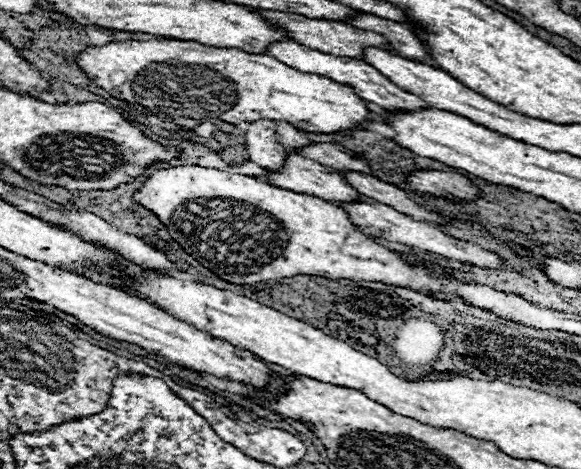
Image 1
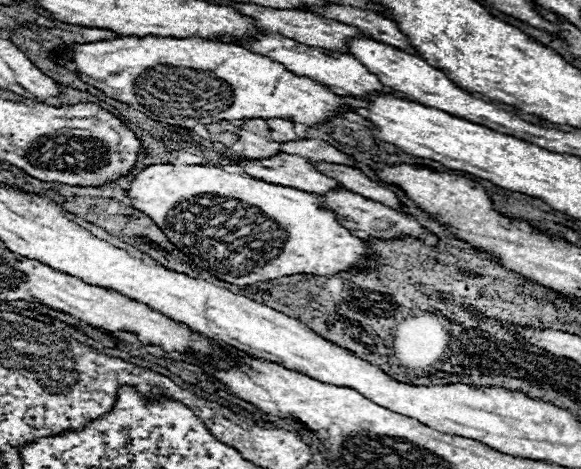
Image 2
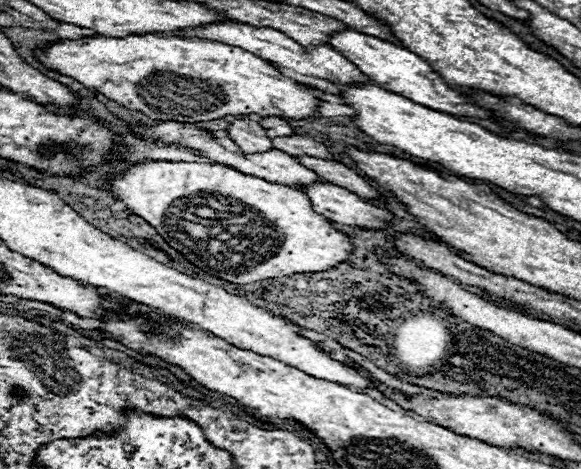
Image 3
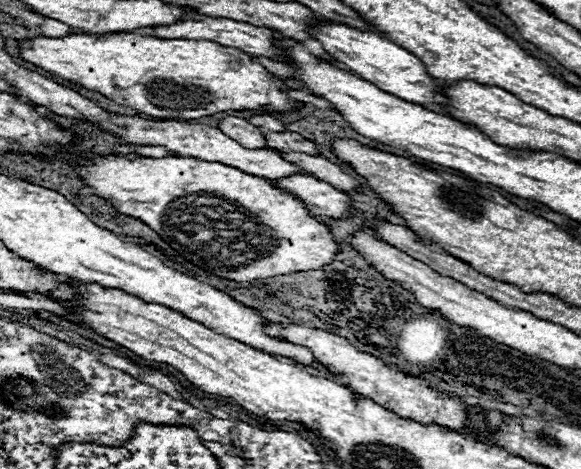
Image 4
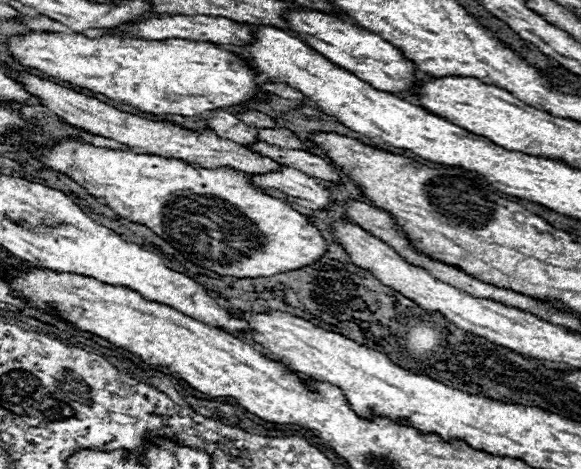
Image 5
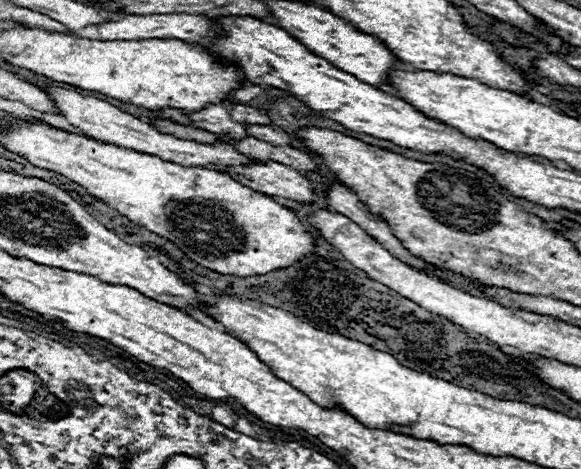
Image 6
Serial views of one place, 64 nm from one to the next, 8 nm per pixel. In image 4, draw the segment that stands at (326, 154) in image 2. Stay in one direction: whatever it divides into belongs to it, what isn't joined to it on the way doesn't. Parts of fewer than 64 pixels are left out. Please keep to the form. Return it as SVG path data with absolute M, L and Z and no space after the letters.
M288 130L286 132L270 132L270 134L266 132L264 136L266 136L266 142L270 148L278 148L282 152L304 152L304 154L312 154L312 156L318 154L316 146L296 132L288 132Z

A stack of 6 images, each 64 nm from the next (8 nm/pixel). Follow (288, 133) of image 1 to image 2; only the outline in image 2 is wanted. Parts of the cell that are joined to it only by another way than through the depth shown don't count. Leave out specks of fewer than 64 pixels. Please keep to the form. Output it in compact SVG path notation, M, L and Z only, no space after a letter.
M268 118L266 120L270 124L270 136L276 142L288 142L288 140L298 140L296 132L294 132L294 124L282 118Z

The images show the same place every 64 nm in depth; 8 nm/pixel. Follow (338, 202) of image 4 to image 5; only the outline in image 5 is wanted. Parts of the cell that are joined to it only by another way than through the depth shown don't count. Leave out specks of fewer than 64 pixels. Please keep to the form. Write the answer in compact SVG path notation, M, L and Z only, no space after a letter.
M282 166L270 174L250 174L250 178L256 188L262 188L262 192L296 202L308 210L322 210L330 202L330 192L326 188L322 188L312 176L290 166Z

